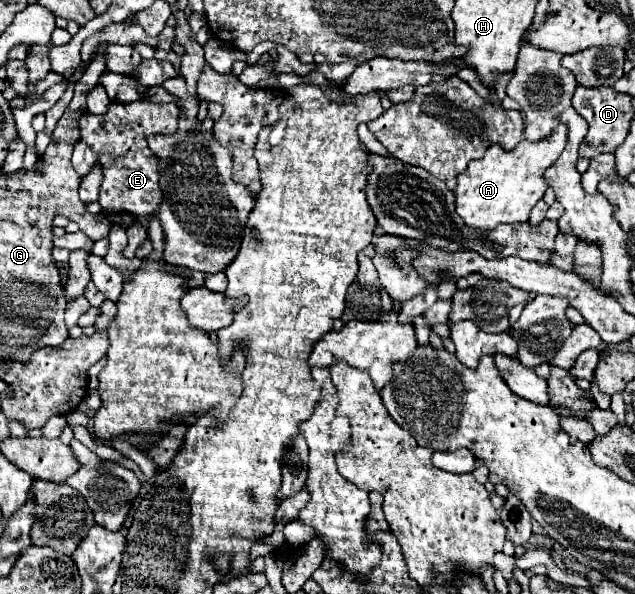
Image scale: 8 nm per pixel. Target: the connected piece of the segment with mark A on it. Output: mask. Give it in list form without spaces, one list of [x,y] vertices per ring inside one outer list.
[[[558,125],[554,129],[554,133],[550,133],[544,141],[520,141],[514,149],[506,151],[500,143],[488,147],[488,151],[484,153],[482,159],[478,161],[470,161],[466,171],[458,177],[458,187],[456,187],[456,213],[464,219],[466,225],[490,231],[500,223],[520,223],[520,221],[528,221],[528,215],[532,211],[532,207],[542,199],[544,191],[548,189],[548,183],[544,181],[544,171],[558,159],[558,155],[562,153],[564,145],[568,139],[568,127],[566,125]]]

